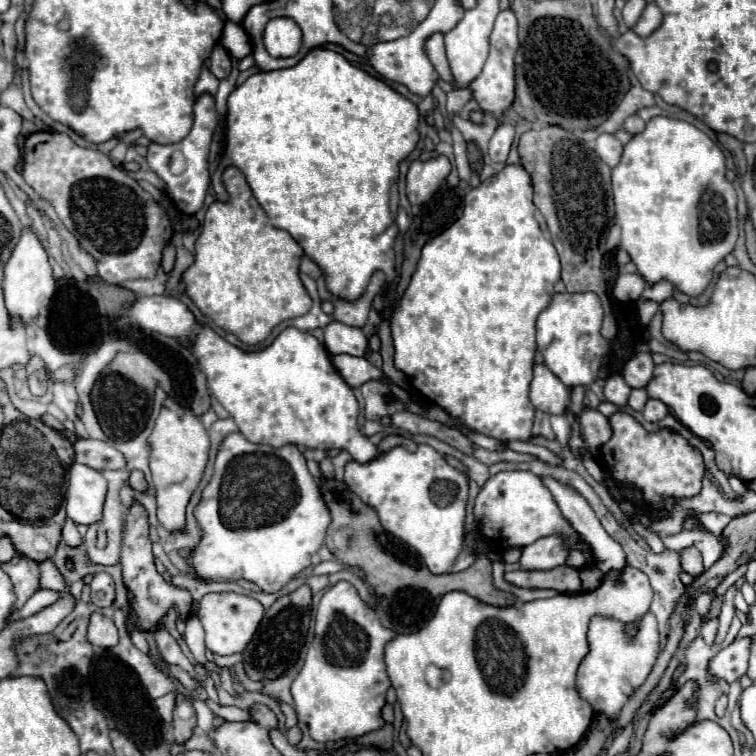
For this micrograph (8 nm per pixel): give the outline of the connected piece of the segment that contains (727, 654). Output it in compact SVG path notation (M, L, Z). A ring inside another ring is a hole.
M737 638L709 662L709 672L717 678L725 678L727 682L739 680L747 672L749 648L751 638Z

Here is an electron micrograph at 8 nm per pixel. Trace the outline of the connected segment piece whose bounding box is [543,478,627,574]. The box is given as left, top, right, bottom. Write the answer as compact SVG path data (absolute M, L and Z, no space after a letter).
M543 478L543 484L551 490L555 502L559 504L559 508L561 508L561 512L563 512L563 516L565 516L565 518L571 522L571 526L581 534L583 542L589 544L591 554L593 554L593 558L595 558L595 566L597 566L603 574L607 574L607 572L611 572L611 570L621 572L623 568L627 568L627 558L625 558L623 548L619 548L619 542L615 542L615 540L603 530L603 526L599 524L599 520L597 520L597 516L593 514L591 506L587 504L587 500L585 500L581 494L577 494L575 490L571 490L569 486L563 486L563 484L559 484L559 482L553 480L553 478Z

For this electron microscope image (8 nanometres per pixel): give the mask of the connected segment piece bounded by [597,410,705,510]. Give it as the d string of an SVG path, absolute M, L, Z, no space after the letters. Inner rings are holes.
M621 410L611 414L609 422L613 436L599 448L597 462L611 474L613 480L639 488L651 510L659 510L667 498L693 498L701 492L705 476L703 456L689 444L687 438L671 428L647 432L631 414Z

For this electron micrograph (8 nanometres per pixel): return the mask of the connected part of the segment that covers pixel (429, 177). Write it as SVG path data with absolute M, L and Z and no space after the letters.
M439 156L435 160L415 160L409 166L407 172L407 198L411 204L427 204L435 192L447 182L447 176L451 172L451 162L445 156Z

